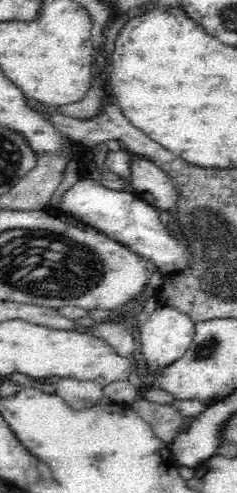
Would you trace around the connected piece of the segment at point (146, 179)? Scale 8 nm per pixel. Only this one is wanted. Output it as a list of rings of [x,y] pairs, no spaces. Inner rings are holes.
[[[139,158],[137,162],[131,162],[131,179],[133,192],[137,192],[147,204],[165,212],[175,208],[178,192],[167,174],[153,161]]]

